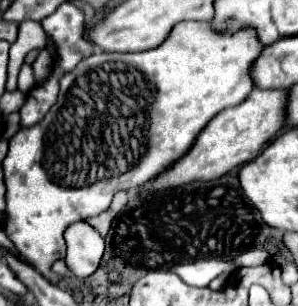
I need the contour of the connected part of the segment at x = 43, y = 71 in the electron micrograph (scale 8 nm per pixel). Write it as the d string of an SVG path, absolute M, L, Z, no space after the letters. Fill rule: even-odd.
M42 49L40 51L40 55L38 55L38 59L34 61L34 77L36 77L36 81L42 81L44 79L44 75L48 75L48 71L50 71L50 65L52 63L52 55L46 51L46 49Z

